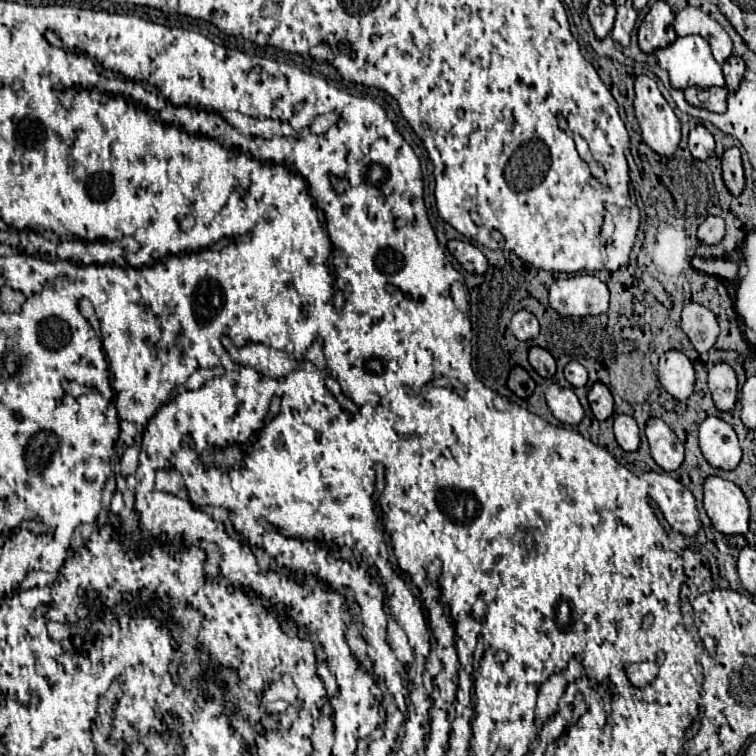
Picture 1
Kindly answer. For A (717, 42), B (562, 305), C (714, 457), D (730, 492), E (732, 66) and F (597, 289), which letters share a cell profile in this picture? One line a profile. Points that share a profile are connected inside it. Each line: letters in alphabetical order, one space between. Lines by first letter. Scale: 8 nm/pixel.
A
B F
C
D
E

